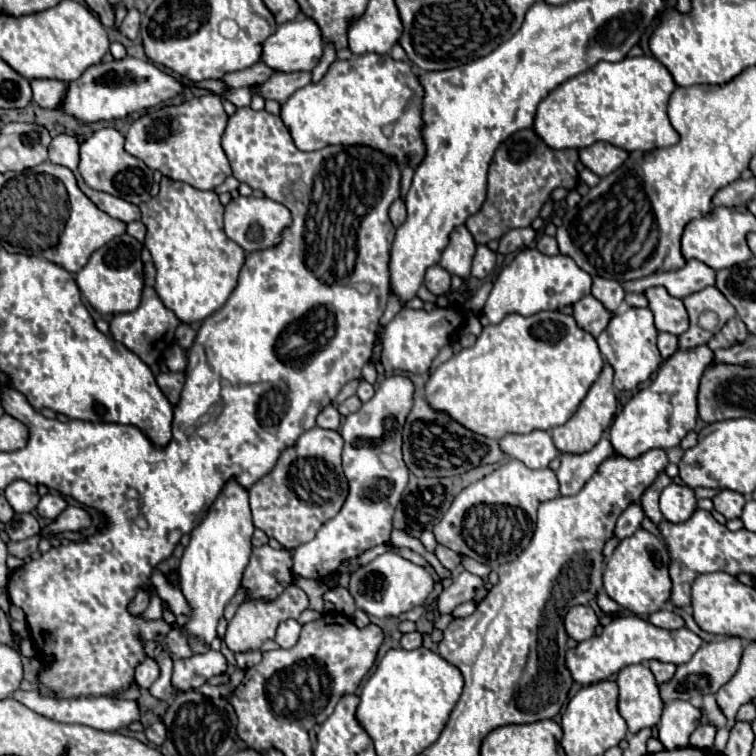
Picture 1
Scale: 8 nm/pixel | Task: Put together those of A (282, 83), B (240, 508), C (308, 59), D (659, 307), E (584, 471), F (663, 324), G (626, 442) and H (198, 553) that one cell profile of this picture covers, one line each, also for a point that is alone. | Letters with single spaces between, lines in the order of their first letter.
A
B H
C
D F
E
G

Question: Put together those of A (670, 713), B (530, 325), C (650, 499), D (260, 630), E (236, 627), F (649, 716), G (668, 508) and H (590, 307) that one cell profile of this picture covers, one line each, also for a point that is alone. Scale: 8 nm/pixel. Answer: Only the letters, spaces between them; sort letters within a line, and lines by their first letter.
A
B
C
D E
F
G
H

